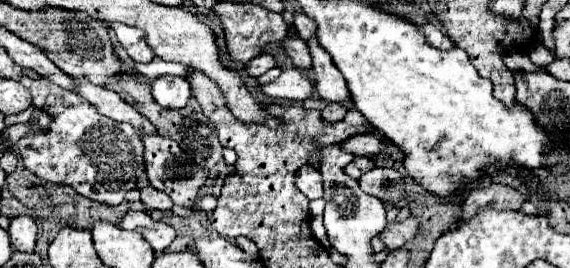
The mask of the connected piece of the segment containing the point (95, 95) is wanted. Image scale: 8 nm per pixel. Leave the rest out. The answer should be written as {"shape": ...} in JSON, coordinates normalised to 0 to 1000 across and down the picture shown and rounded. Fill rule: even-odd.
{"shape":[[[137,295],[137,354],[144,354],[154,384],[161,384],[179,429],[200,444],[200,451],[221,451],[228,459],[246,504],[270,504],[270,466],[246,429],[239,407],[232,407],[204,340],[161,317],[151,295]]]}

